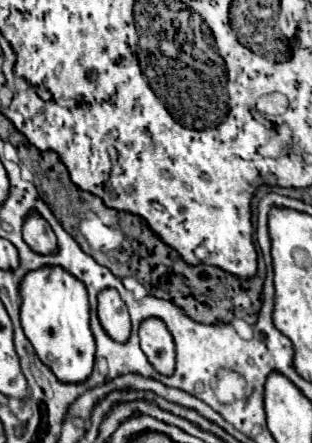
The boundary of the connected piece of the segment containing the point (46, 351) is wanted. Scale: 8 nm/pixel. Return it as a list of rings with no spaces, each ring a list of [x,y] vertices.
[[[40,268],[26,274],[20,286],[20,320],[26,338],[32,342],[38,358],[50,366],[54,376],[66,384],[82,384],[90,378],[94,366],[94,336],[90,330],[88,294],[80,280],[62,268]]]

